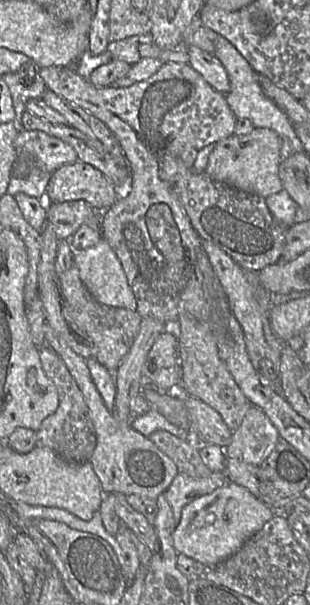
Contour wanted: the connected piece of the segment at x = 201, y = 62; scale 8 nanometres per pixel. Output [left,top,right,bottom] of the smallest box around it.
[186,46,230,94]

